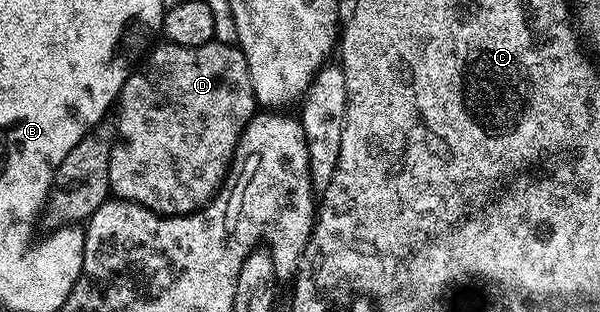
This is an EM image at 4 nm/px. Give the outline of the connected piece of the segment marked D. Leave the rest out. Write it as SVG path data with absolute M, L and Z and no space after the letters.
M210 41L201 47L181 47L170 43L162 43L147 57L143 66L127 74L127 82L117 98L117 137L113 151L109 155L109 183L111 192L120 201L132 201L145 207L151 213L160 217L184 217L186 213L198 213L207 202L223 187L223 180L227 177L227 170L231 167L231 160L235 158L235 148L245 131L247 124L257 112L257 102L253 83L249 79L249 67L245 63L245 55L238 44L226 45L220 41Z

